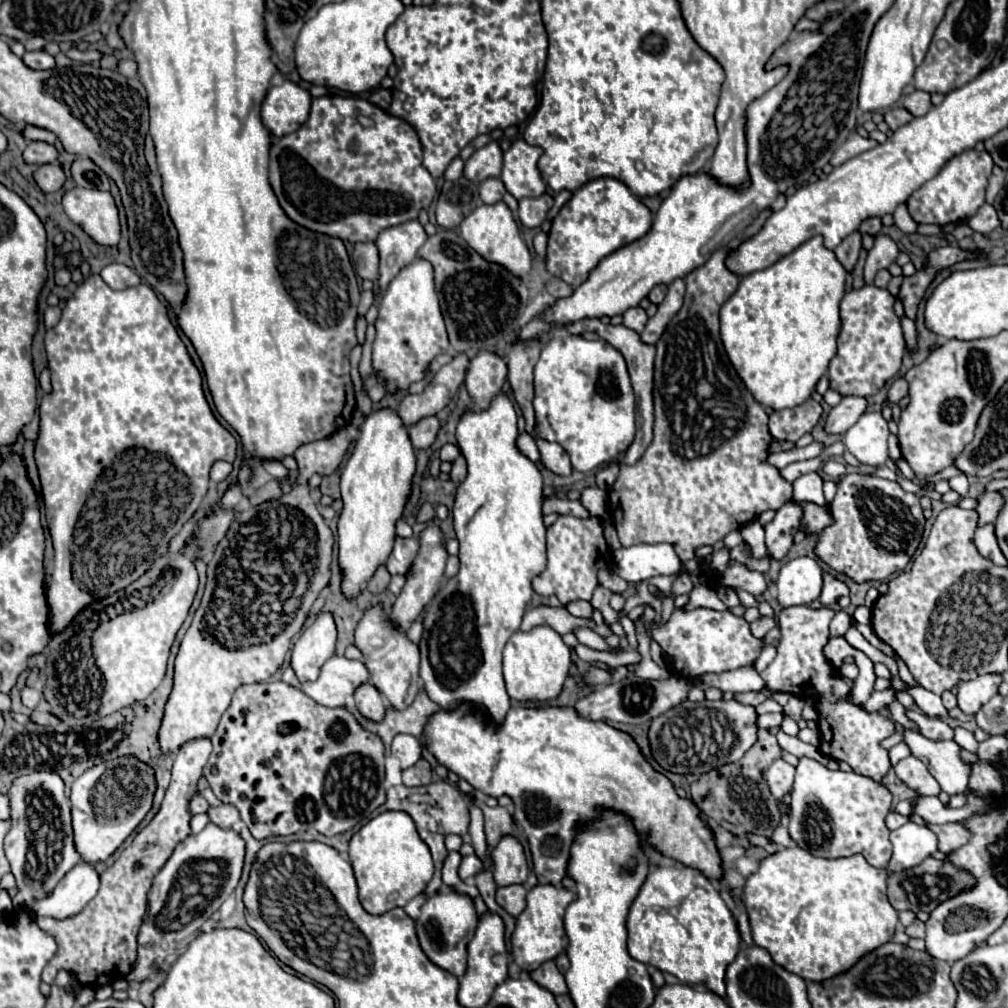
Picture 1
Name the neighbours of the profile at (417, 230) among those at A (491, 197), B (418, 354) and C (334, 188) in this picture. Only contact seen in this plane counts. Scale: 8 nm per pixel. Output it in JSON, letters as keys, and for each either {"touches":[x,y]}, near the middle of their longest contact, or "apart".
{"A":"apart","B":{"touches":[397,273]},"C":{"touches":[395,225]}}

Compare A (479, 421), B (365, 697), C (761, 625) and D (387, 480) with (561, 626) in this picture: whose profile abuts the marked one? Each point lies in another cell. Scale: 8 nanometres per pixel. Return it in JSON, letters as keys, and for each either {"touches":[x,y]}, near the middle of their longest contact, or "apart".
{"A":{"touches":[523,615]},"B":"apart","C":"apart","D":"apart"}

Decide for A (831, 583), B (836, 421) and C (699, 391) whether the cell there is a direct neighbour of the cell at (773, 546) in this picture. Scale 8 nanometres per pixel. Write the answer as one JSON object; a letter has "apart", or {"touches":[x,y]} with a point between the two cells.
{"A":"apart","B":"apart","C":{"touches":[784,503]}}

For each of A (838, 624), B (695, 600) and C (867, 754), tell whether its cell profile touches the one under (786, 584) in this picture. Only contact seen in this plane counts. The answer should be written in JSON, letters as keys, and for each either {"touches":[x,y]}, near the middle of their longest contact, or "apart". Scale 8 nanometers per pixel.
{"A":"apart","B":"apart","C":{"touches":[796,605]}}

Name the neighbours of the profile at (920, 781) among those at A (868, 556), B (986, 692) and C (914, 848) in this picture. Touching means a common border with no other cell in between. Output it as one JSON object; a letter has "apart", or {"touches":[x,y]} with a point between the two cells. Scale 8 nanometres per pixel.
{"A":"apart","B":"apart","C":"apart"}

